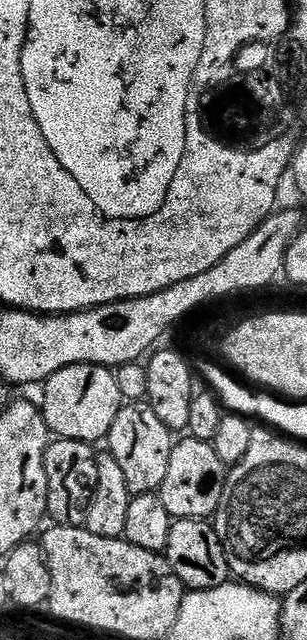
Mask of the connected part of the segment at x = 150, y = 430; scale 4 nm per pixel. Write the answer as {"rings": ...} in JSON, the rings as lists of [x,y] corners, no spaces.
{"rings":[[[134,401],[123,406],[110,430],[108,444],[110,455],[118,466],[117,474],[126,483],[131,496],[148,495],[161,488],[168,473],[168,461],[172,457],[175,442],[175,436],[164,425],[164,421],[156,417],[149,402]]]}

